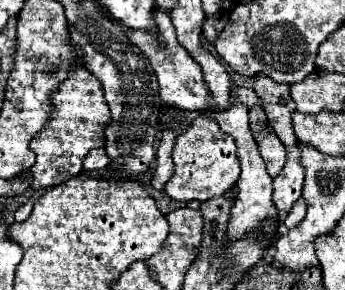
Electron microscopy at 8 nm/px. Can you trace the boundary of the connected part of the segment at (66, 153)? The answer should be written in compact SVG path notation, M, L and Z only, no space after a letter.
M82 66L70 70L68 78L52 92L52 112L48 124L40 134L30 140L30 150L36 154L36 164L30 168L30 188L36 192L44 186L58 186L64 180L82 172L82 162L92 148L102 148L106 144L104 128L110 124L112 116L104 100L100 80Z

